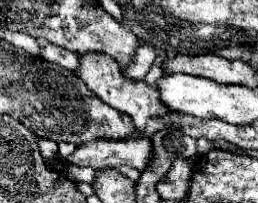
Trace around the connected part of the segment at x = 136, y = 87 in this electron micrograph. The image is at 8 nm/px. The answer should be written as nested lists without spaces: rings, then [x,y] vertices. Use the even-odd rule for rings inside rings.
[[[86,55],[86,57],[80,57],[80,69],[76,71],[76,75],[104,103],[108,103],[110,107],[114,107],[114,109],[118,109],[122,113],[128,113],[134,119],[134,125],[136,125],[138,131],[144,131],[146,123],[150,119],[162,119],[168,113],[168,107],[160,101],[158,89],[146,85],[144,81],[134,81],[134,79],[124,77],[120,65],[112,63],[112,59],[108,59],[106,55]]]

